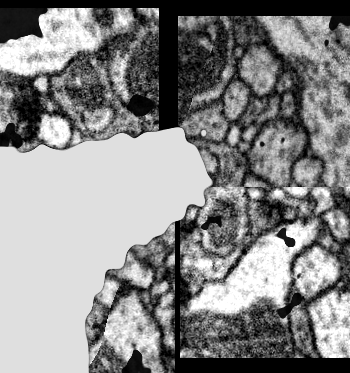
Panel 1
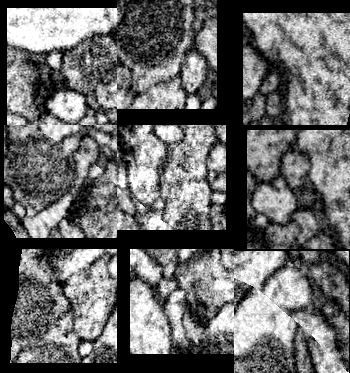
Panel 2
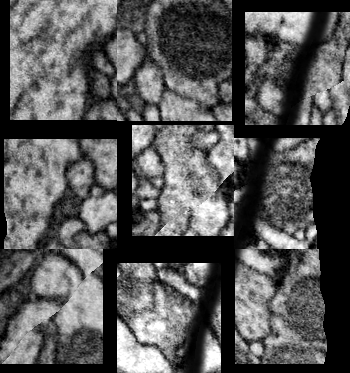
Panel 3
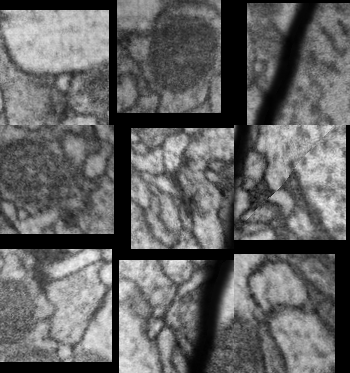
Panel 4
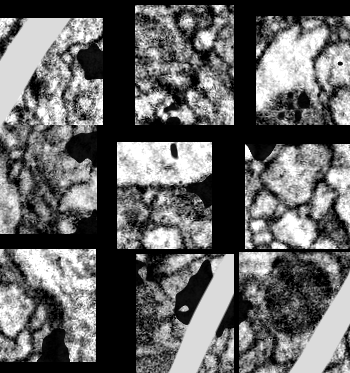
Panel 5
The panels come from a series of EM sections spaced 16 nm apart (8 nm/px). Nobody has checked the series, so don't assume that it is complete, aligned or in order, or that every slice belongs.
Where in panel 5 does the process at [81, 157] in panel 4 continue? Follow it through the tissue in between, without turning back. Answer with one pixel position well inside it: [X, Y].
[189, 22]

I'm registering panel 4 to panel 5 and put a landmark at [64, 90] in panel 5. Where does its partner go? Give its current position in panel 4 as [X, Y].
[218, 209]

